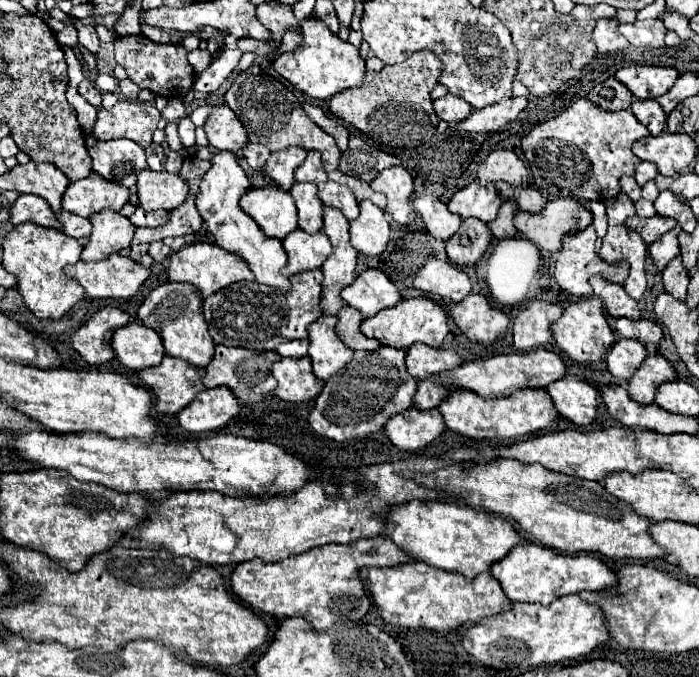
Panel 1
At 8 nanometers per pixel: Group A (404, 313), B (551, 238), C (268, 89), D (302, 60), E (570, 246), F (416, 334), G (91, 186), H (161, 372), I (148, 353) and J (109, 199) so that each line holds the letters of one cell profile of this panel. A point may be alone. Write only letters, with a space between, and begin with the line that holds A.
A F
B
C
D
E
G J
H
I

